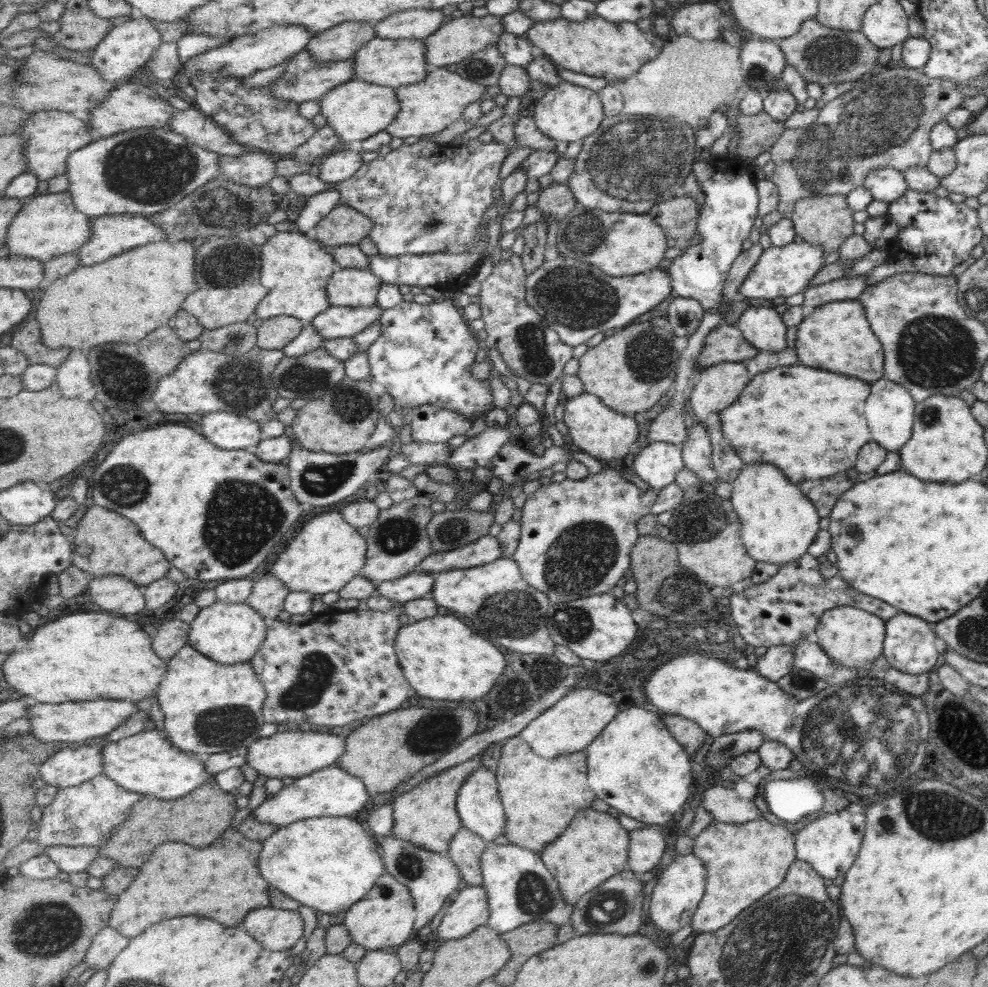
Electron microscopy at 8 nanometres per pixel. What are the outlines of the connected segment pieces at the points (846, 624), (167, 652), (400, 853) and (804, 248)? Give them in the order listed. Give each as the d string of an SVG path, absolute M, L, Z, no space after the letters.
M837 606L828 609L818 621L815 628L817 643L822 650L835 662L844 668L869 670L872 663L883 654L885 639L885 621L866 610L851 606Z
M174 620L168 622L164 628L154 637L155 651L170 662L186 645L189 644L189 636L192 623L185 620Z
M389 835L381 838L380 841L387 872L400 879L400 882L403 882L406 886L411 887L419 914L415 930L416 932L422 930L426 924L430 924L436 918L436 914L444 908L444 904L448 902L448 898L456 890L460 891L463 878L460 867L453 861L450 854L432 852L403 838L396 838Z
M806 242L790 243L786 246L769 246L763 249L758 263L750 270L750 274L743 280L739 288L745 298L764 298L773 300L779 296L792 296L804 292L809 280L824 268L826 254L820 245Z

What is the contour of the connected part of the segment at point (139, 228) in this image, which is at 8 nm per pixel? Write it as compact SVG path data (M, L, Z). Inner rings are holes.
M129 213L108 215L93 220L92 239L86 246L83 246L79 250L78 256L82 260L82 266L88 267L107 262L112 258L118 257L123 252L126 253L128 250L166 240L164 230L158 224L154 224L150 220L150 217L146 215Z

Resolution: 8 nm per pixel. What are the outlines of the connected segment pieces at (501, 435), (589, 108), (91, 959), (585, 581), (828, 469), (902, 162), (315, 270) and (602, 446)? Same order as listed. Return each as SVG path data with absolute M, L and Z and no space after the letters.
M508 423L502 428L488 427L478 436L467 439L444 464L457 472L462 469L473 471L480 466L487 467L505 444L515 440L515 437L512 437L512 430L507 428L507 425Z
M562 80L558 86L552 87L540 101L536 102L534 117L540 130L546 135L570 143L592 136L608 116L605 113L602 95L598 91Z
M111 925L96 936L87 954L89 968L97 971L110 969L114 961L130 946L131 938Z
M604 467L598 474L584 480L566 479L549 486L542 485L527 497L521 523L522 540L514 558L523 570L524 578L538 590L545 592L554 604L572 602L598 594L610 593L612 588L626 578L633 563L633 550L639 544L639 522L653 513L653 506L660 494L650 485L648 491L630 482L618 469Z
M798 362L757 374L744 389L744 394L740 394L740 402L734 402L732 406L728 406L728 410L722 409L718 414L723 433L732 442L729 445L740 450L740 458L746 464L772 462L782 474L790 478L790 482L797 484L810 478L828 478L854 468L856 454L866 442L872 440L866 418L860 414L864 410L868 394L870 386L866 382L826 370L814 370Z
M891 64L885 72L877 75L869 75L863 78L863 83L859 87L854 87L850 91L844 93L827 102L822 109L820 109L817 119L812 125L803 126L798 129L784 129L778 141L776 141L769 150L772 162L775 164L775 172L770 176L770 180L777 186L779 190L779 204L777 211L782 214L782 218L791 218L793 208L796 207L797 199L808 199L818 195L843 195L846 197L851 190L856 187L863 186L863 182L867 174L871 170L877 168L889 168L903 171L911 166L926 166L928 164L933 148L929 139L931 128L942 122L952 109L961 106L963 100L966 98L960 95L960 91L956 89L958 82L948 80L947 78L930 78L926 76L920 69L903 68L900 64Z
M300 231L277 232L263 246L263 283L271 293L260 303L257 316L263 320L283 315L312 322L319 314L333 305L328 285L339 265L332 253L328 253L313 235Z
M588 392L565 400L566 411L564 421L570 428L570 442L573 446L603 462L623 459L636 450L636 442L640 440L640 424L634 416L614 410L602 398Z

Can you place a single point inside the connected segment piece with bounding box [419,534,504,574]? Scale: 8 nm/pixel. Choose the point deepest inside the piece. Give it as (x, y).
(488, 549)

